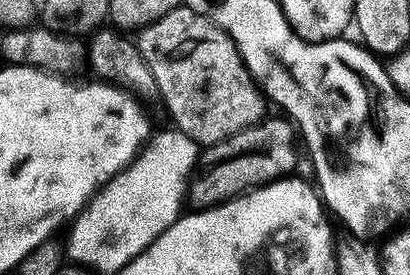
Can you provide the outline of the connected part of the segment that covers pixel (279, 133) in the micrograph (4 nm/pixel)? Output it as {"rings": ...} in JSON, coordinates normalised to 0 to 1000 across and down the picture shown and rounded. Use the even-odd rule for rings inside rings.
{"rings":[[[651,425],[639,444],[559,495],[556,505],[507,531],[488,560],[456,669],[454,735],[468,738],[468,756],[476,760],[529,753],[556,724],[573,724],[588,705],[620,695],[627,680],[707,640],[720,607],[724,498],[712,451],[698,429],[690,433]]]}

